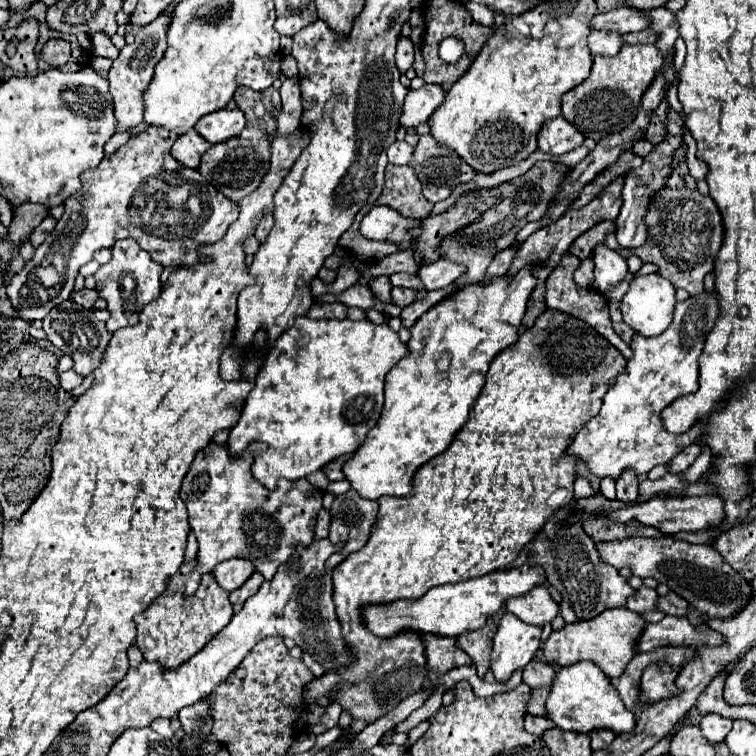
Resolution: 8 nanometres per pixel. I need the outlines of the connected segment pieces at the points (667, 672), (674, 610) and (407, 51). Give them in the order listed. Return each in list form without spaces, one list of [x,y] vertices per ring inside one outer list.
[[[648,666],[641,678],[640,700],[656,702],[672,696],[676,692],[674,678],[676,672],[670,666]]]
[[[668,592],[666,596],[660,596],[658,610],[662,610],[664,614],[672,614],[672,616],[684,616],[688,612],[688,602],[676,596],[676,592]]]
[[[400,36],[396,48],[396,66],[404,74],[412,64],[414,64],[414,44],[410,42],[410,38]]]

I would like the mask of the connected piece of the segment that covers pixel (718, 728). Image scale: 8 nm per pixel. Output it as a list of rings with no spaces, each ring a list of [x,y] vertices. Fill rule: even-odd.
[[[716,714],[704,716],[704,718],[700,720],[702,736],[704,736],[704,738],[708,738],[708,742],[712,742],[712,744],[722,742],[722,740],[728,736],[730,728],[732,728],[732,720],[730,720],[730,718],[716,716]]]

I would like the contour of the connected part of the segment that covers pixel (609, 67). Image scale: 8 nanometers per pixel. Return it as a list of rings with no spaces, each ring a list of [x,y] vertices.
[[[624,44],[616,56],[594,56],[590,76],[562,98],[562,118],[594,142],[628,128],[636,118],[644,92],[650,88],[662,64],[664,54],[654,44]]]

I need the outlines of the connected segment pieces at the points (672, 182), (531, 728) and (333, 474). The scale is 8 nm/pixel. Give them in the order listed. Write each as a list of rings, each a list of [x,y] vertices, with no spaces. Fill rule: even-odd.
[[[686,162],[676,166],[672,176],[668,176],[668,186],[672,190],[682,190],[682,188],[688,188],[688,190],[696,190],[696,180],[688,174],[688,168],[686,168]]]
[[[526,714],[526,720],[524,720],[524,728],[536,736],[542,736],[546,730],[554,728],[552,720],[548,718],[542,718],[542,716],[532,716],[532,714]]]
[[[340,456],[340,458],[332,460],[332,462],[328,462],[328,464],[322,468],[322,472],[324,472],[330,480],[344,480],[344,470],[342,470],[342,466],[344,466],[344,462],[346,462],[348,458],[350,458],[350,456]]]

